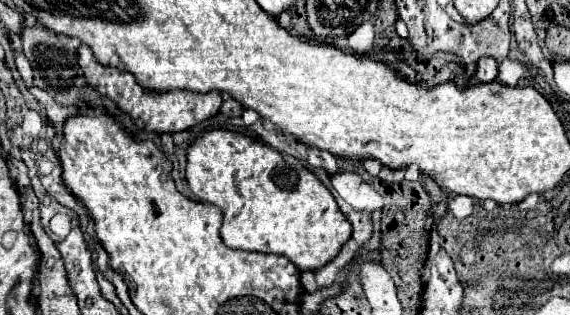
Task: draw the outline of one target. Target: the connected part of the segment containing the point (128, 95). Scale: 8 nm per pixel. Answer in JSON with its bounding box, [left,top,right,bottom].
[77,44,223,134]

